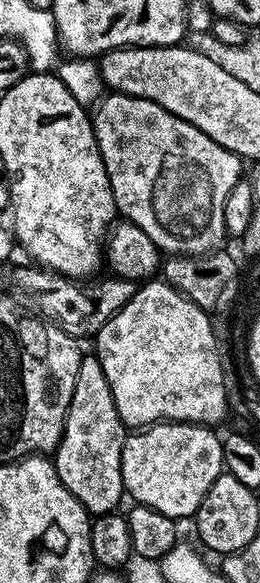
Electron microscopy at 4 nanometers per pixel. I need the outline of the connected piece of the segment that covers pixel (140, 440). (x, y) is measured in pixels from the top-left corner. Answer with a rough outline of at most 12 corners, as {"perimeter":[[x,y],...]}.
{"perimeter":[[153,423],[124,440],[124,490],[195,516],[225,470],[203,423]]}

